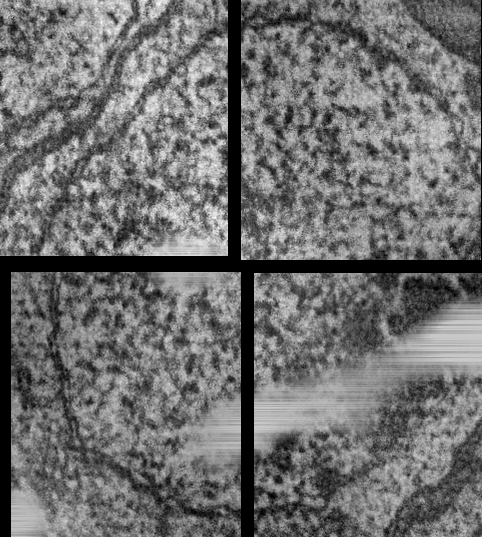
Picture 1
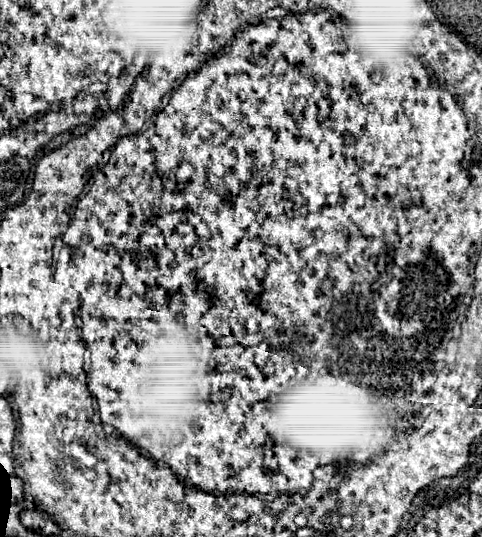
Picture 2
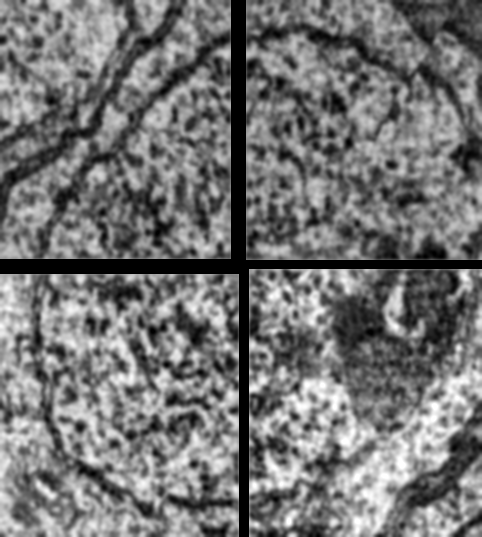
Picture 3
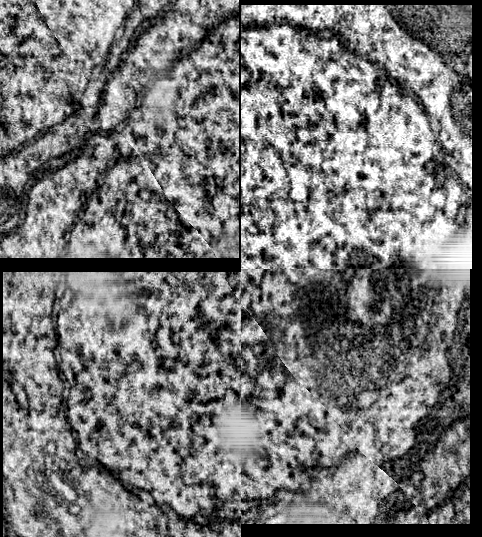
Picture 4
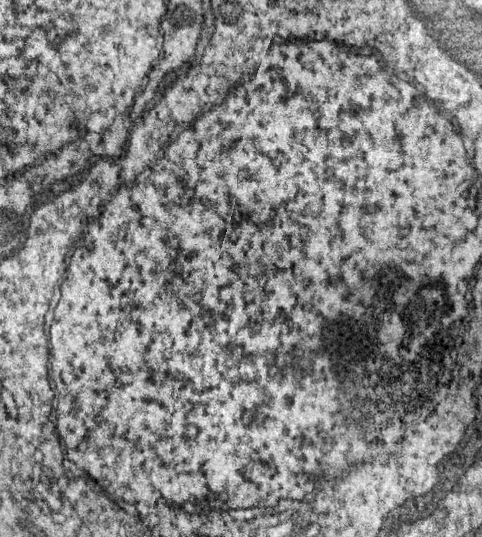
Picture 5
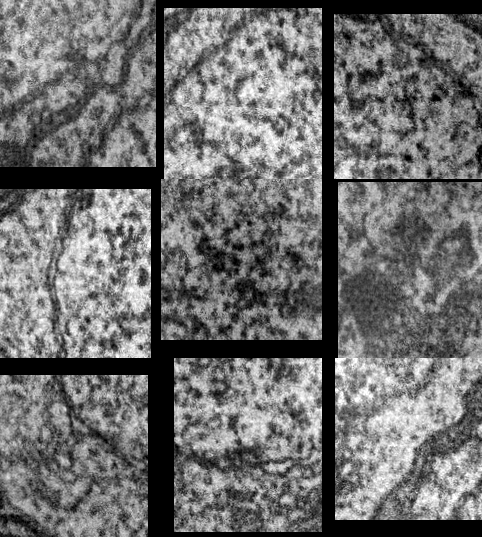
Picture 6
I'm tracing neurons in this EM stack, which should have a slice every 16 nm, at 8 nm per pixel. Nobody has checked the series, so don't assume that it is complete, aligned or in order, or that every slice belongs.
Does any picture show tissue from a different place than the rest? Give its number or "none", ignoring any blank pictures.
none

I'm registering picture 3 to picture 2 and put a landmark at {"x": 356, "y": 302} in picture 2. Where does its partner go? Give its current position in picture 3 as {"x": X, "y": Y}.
{"x": 361, "y": 308}

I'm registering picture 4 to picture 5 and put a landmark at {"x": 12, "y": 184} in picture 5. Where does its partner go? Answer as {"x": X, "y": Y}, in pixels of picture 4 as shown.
{"x": 9, "y": 161}

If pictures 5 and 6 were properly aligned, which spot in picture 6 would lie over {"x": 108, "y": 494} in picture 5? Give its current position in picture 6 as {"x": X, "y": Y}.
{"x": 117, "y": 451}

